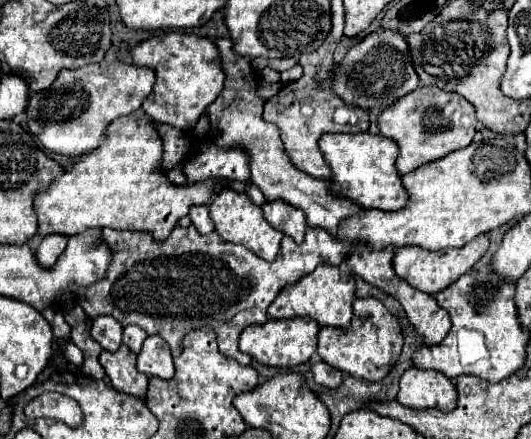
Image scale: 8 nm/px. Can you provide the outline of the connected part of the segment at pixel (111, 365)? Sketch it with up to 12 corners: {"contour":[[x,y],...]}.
{"contour":[[126,345],[98,357],[114,389],[144,397],[148,375]]}

